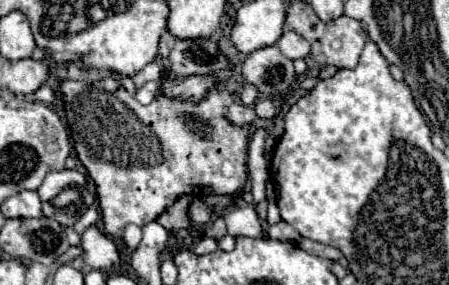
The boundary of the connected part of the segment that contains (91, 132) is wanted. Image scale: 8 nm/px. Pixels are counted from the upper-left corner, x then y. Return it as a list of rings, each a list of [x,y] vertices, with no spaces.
[[[107,77],[99,81],[63,79],[59,83],[59,93],[77,159],[85,165],[91,181],[95,183],[103,227],[105,233],[113,237],[121,237],[125,225],[129,223],[143,227],[157,219],[181,195],[233,195],[247,181],[249,129],[237,127],[225,117],[225,107],[229,105],[227,91],[209,91],[205,99],[197,103],[191,99],[167,97],[159,91],[149,105],[141,105],[131,93],[125,91],[121,81]]]

